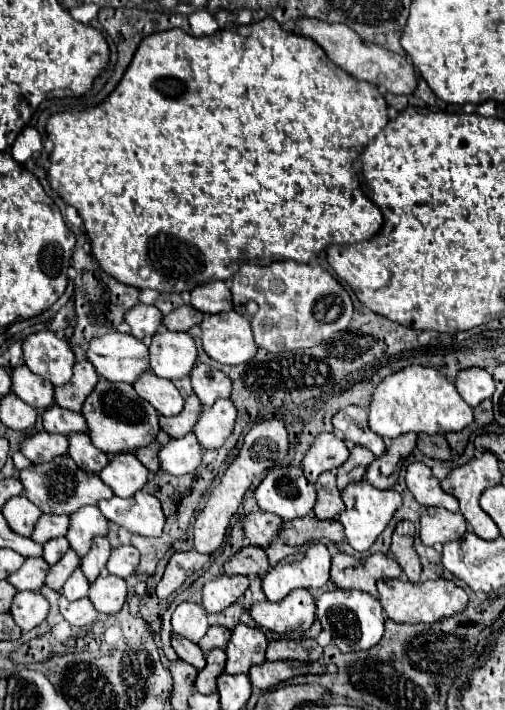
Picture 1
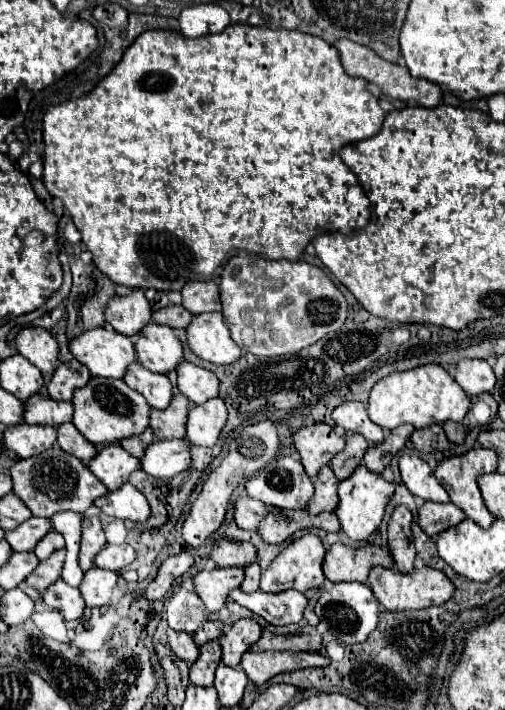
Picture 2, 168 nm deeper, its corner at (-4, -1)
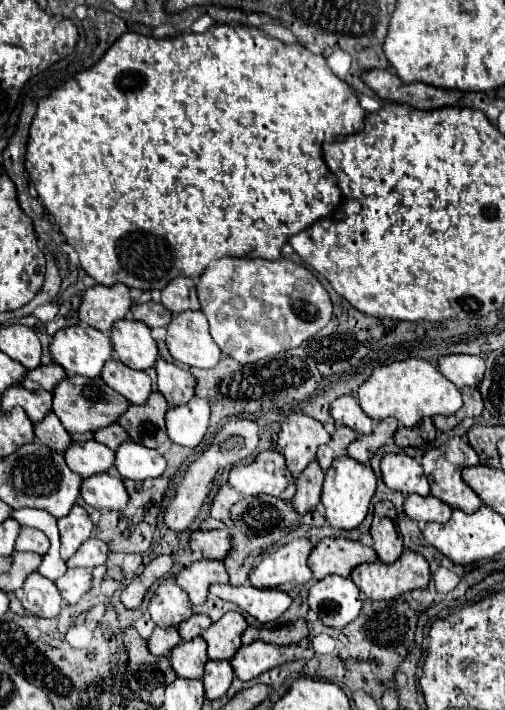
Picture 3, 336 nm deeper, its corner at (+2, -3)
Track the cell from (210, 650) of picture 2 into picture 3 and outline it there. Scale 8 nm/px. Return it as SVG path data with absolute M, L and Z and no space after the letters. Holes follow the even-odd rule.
M202 637L184 641L170 653L172 669L178 673L178 677L184 677L184 679L202 679L206 661L208 661L208 655L206 655L206 645Z

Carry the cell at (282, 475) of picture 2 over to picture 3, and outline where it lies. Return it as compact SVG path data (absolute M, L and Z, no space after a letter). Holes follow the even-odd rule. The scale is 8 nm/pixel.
M264 451L254 463L234 467L228 483L242 495L274 495L282 501L292 501L296 495L296 479L278 451Z

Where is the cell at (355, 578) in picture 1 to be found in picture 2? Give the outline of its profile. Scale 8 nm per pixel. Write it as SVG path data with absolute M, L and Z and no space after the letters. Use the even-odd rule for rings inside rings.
M334 543L332 547L328 547L324 555L322 571L324 571L324 577L332 583L338 583L338 581L366 583L370 569L376 565L394 567L394 561L386 547L368 545L368 547L354 549L342 543Z

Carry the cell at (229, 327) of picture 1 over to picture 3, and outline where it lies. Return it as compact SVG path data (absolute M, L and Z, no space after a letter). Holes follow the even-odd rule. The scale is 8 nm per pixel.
M186 311L174 315L168 325L166 345L170 355L186 365L210 369L220 361L220 347L210 337L208 319L202 311Z

